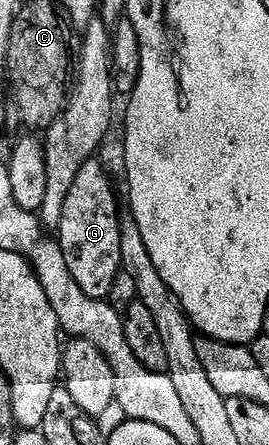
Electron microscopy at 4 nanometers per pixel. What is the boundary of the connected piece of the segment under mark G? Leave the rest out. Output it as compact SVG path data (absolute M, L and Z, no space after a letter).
M89 160L80 174L76 174L76 182L72 182L72 190L68 190L62 218L57 221L56 228L60 232L58 236L62 249L66 252L66 259L70 262L72 278L76 278L77 284L90 296L106 298L110 295L110 287L113 286L117 271L124 265L121 242L123 217L118 216L118 196L114 193L114 184L100 160Z

